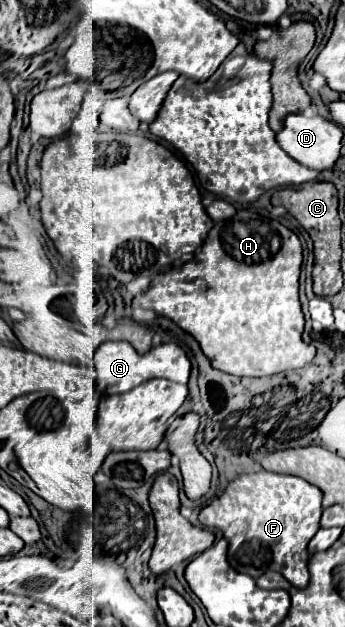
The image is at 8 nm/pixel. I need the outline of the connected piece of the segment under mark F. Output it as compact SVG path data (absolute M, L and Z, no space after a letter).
M258 471L252 475L240 475L228 483L224 493L216 497L210 505L200 511L200 523L206 527L216 527L224 533L228 541L228 561L236 571L248 573L258 579L266 571L282 573L292 585L306 587L310 581L308 573L308 543L320 529L322 515L322 495L318 487L294 475L278 475L270 471Z

